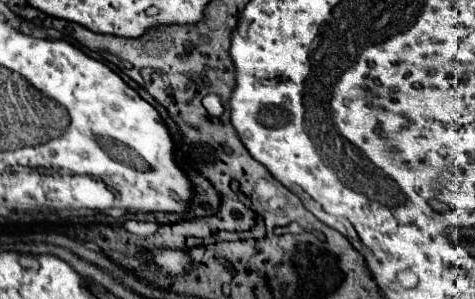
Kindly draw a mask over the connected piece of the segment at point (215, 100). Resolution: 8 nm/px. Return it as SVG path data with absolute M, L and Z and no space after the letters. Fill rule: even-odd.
M208 94L208 96L204 96L202 102L204 102L204 108L208 110L210 116L222 116L224 106L222 106L222 100L218 94Z

